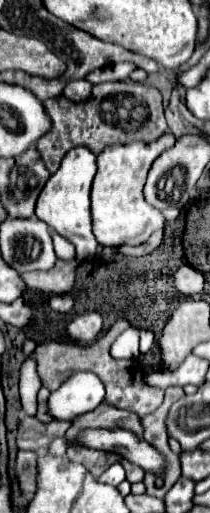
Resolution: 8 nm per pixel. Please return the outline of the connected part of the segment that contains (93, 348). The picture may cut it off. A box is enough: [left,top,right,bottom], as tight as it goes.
[34,320,164,418]

